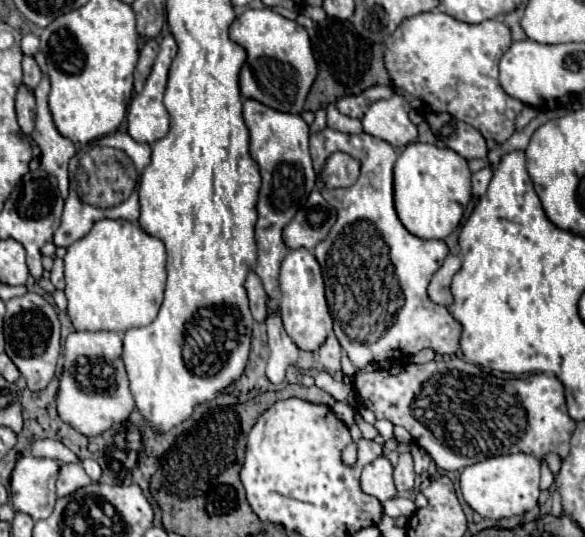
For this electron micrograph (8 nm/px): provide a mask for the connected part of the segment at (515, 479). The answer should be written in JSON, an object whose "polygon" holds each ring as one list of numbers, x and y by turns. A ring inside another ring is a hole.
{"polygon":[[526,453,492,457,492,459,484,459,480,463,468,465,462,469,462,475,460,475,462,497,478,515,486,519,498,521,504,517,522,515,538,505,540,465,542,465,540,459]]}

